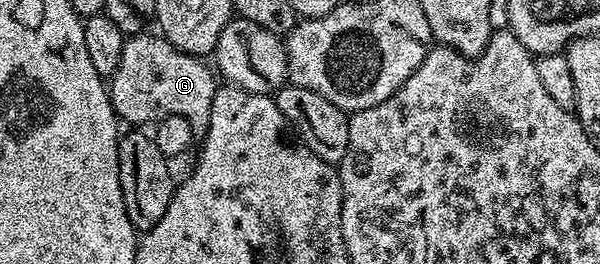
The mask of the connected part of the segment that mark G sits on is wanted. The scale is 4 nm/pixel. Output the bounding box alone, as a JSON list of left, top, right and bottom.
[107,34,218,138]

